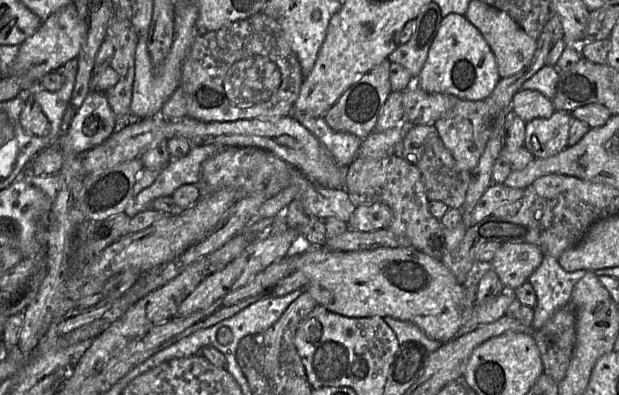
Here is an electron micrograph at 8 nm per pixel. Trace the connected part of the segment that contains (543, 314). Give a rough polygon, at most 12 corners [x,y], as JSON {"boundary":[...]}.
{"boundary":[[543,257],[528,278],[537,297],[533,329],[570,304],[585,270]]}

